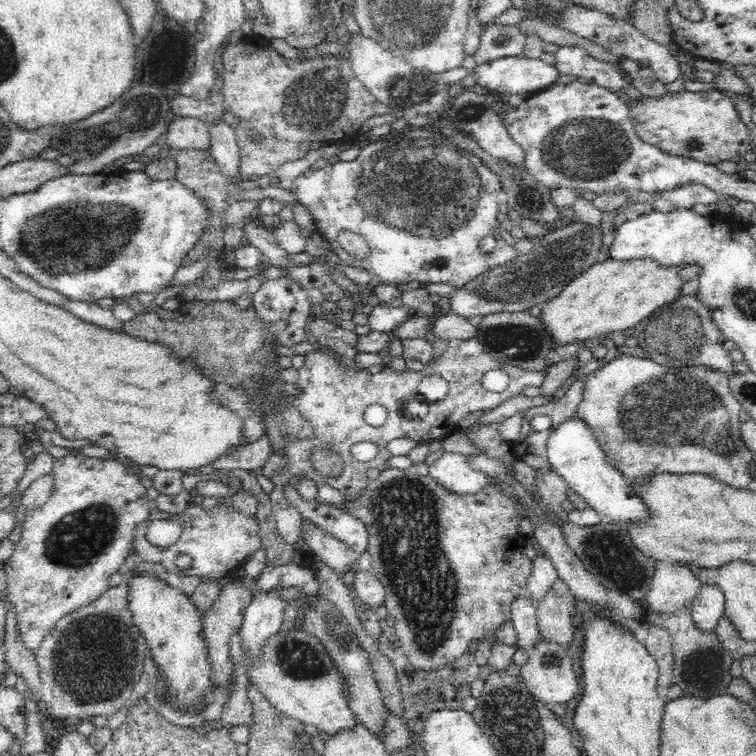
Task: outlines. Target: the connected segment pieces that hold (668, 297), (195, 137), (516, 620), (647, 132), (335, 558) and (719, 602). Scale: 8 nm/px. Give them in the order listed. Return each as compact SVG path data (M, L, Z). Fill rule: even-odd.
M648 257L627 261L608 258L584 270L556 298L544 303L538 318L551 335L554 348L622 332L679 298L685 283L678 273L682 267L664 267Z
M171 116L166 130L166 144L178 150L208 150L210 151L211 132L209 125L194 119L178 119Z
M526 596L522 599L517 599L511 608L511 620L517 636L516 645L522 650L532 650L534 644L539 640L536 607Z
M718 89L708 92L688 92L684 90L678 93L667 93L660 99L650 99L638 94L624 95L623 98L629 106L629 114L633 119L636 133L644 142L656 145L662 152L672 156L682 156L699 160L706 164L715 165L722 160L736 161L744 157L750 149L750 134L746 124L742 122L738 110L730 102L731 94Z
M302 518L301 539L308 544L310 551L318 558L320 558L334 573L341 576L343 573L353 571L354 565L359 558L359 554L348 547L348 544L341 542L329 536L328 533L316 527L308 519Z
M703 584L692 600L691 616L694 624L703 631L714 631L721 616L724 595L716 585Z

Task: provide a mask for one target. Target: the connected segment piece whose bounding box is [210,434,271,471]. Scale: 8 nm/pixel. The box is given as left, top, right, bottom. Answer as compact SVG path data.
M262 435L260 440L244 446L244 448L230 448L226 454L222 454L218 460L212 462L218 470L230 470L240 468L242 470L258 470L262 468L264 460L270 456L271 440L268 435Z

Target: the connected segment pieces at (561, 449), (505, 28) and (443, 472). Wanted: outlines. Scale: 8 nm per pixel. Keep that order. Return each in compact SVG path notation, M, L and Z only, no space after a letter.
M575 413L572 418L562 422L554 432L550 431L547 440L547 459L551 468L568 483L570 490L582 496L588 507L608 516L613 523L625 526L646 520L650 516L648 505L642 497L636 495L630 480L620 472L620 469L616 469L614 464L608 462L597 438L583 420L575 418Z
M488 24L481 32L478 51L473 55L477 65L492 63L522 54L525 36L516 25Z
M444 452L429 466L429 474L448 491L475 493L490 482L490 477L470 467L468 457L458 452Z

